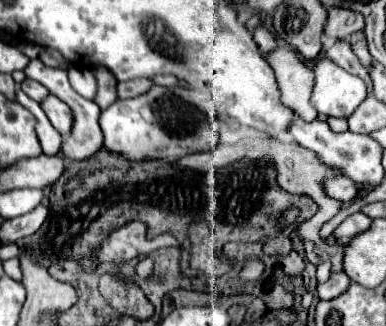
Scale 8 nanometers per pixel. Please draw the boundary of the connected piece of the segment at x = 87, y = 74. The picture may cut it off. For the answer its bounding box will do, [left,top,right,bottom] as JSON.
[69,66,97,100]

